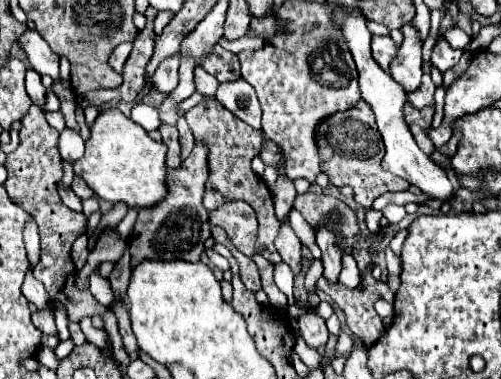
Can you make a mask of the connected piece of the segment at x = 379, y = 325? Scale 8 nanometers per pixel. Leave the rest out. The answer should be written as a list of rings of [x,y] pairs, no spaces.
[[[373,262],[361,274],[363,278],[361,286],[355,290],[349,290],[341,284],[331,284],[323,276],[317,280],[317,288],[321,288],[325,294],[329,294],[339,304],[339,308],[347,316],[347,326],[351,328],[355,336],[363,340],[363,346],[367,348],[373,346],[373,342],[377,342],[377,338],[385,332],[383,320],[373,310],[373,302],[389,296],[389,290],[387,290],[389,286],[385,282],[373,280],[371,270],[373,270]]]

